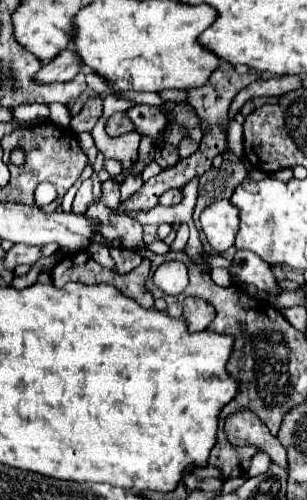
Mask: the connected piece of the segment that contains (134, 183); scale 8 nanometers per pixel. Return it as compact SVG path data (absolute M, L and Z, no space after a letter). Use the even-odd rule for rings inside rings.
M129 176L129 178L121 184L121 200L127 200L127 198L133 196L135 192L139 192L141 186L143 186L141 176Z

